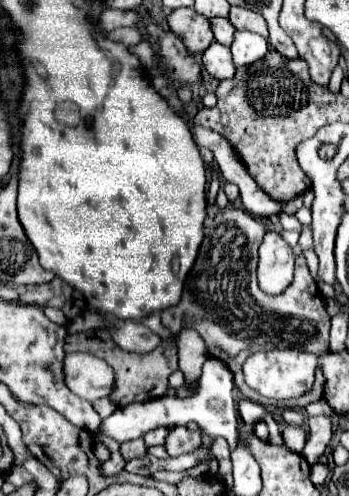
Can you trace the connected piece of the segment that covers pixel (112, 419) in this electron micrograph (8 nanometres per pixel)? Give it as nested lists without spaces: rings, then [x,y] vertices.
[[[207,358],[203,364],[203,374],[199,378],[199,386],[193,394],[187,398],[177,398],[171,394],[165,394],[163,398],[155,398],[151,402],[133,402],[125,408],[117,408],[109,418],[101,420],[99,424],[99,434],[113,438],[115,442],[123,444],[129,440],[141,438],[147,430],[153,430],[157,426],[177,426],[177,424],[187,424],[187,422],[197,422],[199,428],[209,434],[211,438],[223,436],[229,442],[230,451],[237,448],[237,404],[233,400],[233,374],[223,366],[219,360]]]

